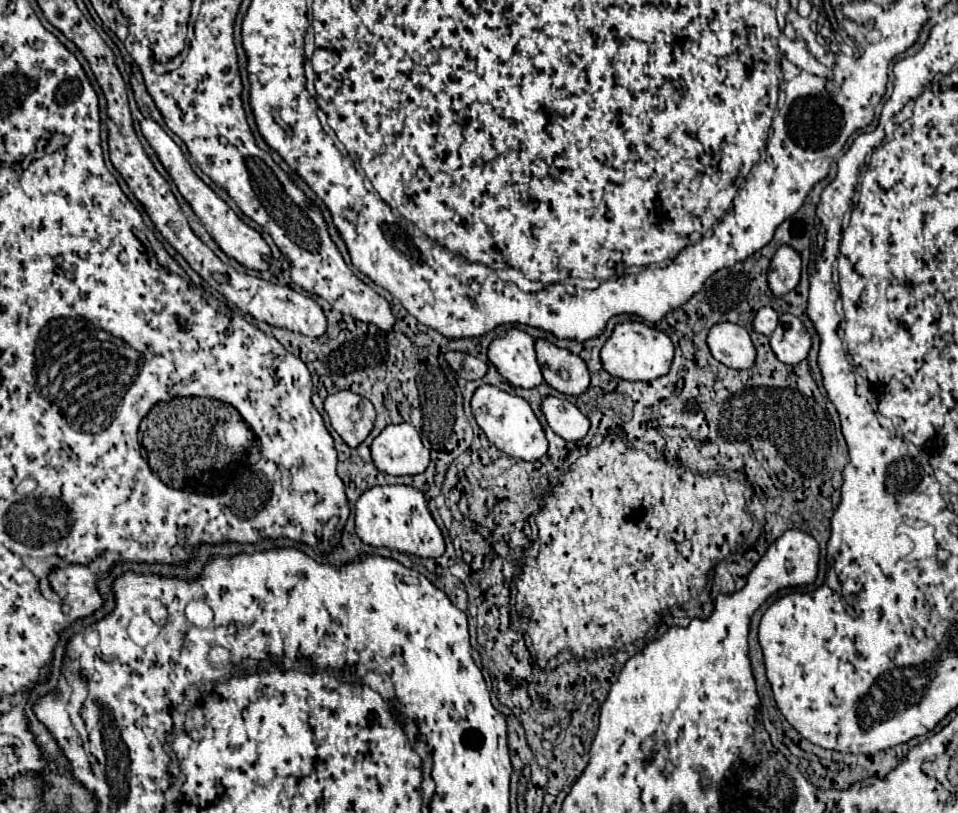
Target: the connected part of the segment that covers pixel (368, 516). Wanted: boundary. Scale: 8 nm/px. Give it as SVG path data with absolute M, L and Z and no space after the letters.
M374 486L356 502L356 534L364 544L390 548L422 558L444 554L444 538L430 516L424 494L412 486Z

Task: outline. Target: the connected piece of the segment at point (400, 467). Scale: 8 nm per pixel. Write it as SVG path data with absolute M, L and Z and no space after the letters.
M388 424L372 442L376 468L392 476L414 476L428 468L430 452L412 424Z

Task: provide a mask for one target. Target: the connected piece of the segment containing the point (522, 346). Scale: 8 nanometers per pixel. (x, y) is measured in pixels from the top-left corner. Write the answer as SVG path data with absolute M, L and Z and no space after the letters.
M510 328L502 338L490 342L488 360L516 388L534 388L544 382L536 362L534 338L518 328Z

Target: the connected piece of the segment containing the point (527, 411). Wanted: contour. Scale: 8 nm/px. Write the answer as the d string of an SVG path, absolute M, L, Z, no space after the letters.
M482 384L472 396L472 414L478 422L478 426L484 430L486 438L502 452L506 452L514 458L528 460L528 462L534 462L546 454L548 442L546 442L544 430L542 430L538 418L534 416L530 404L524 398L520 398L516 394L508 394L496 386Z

